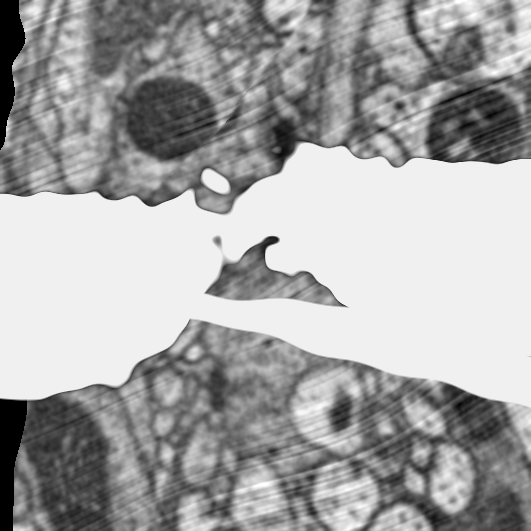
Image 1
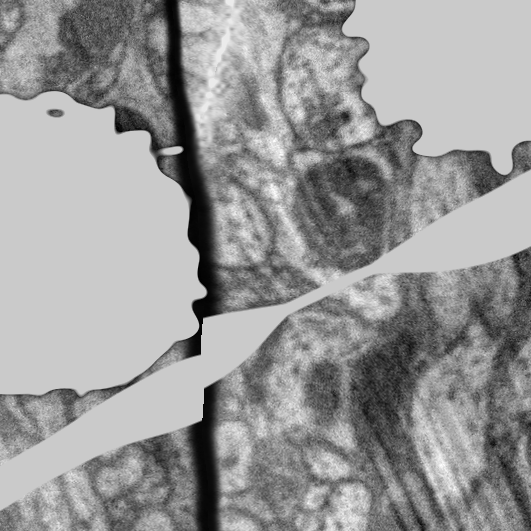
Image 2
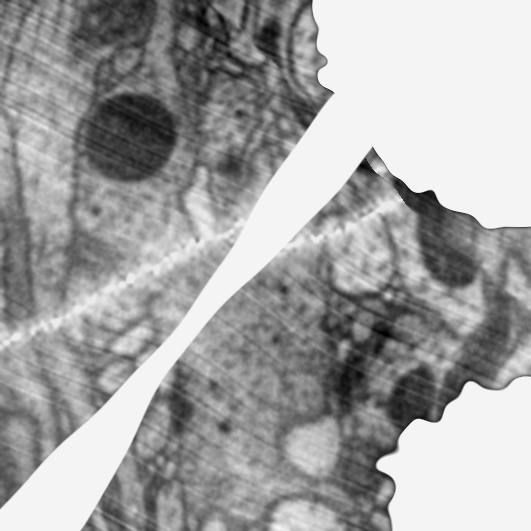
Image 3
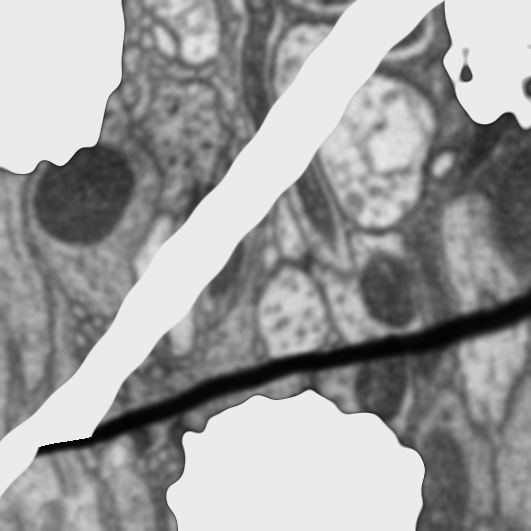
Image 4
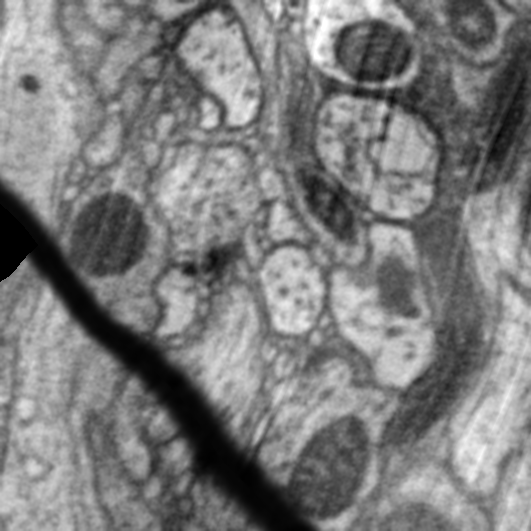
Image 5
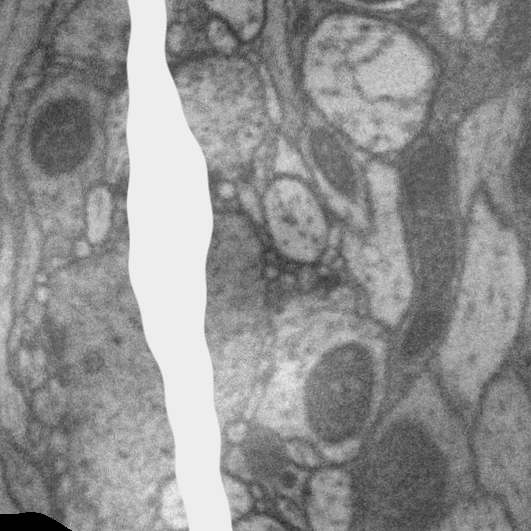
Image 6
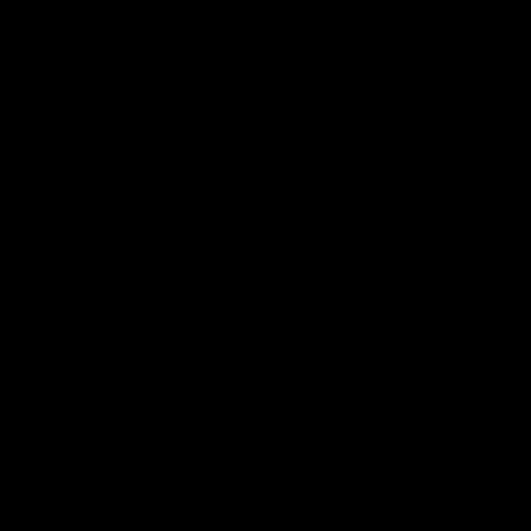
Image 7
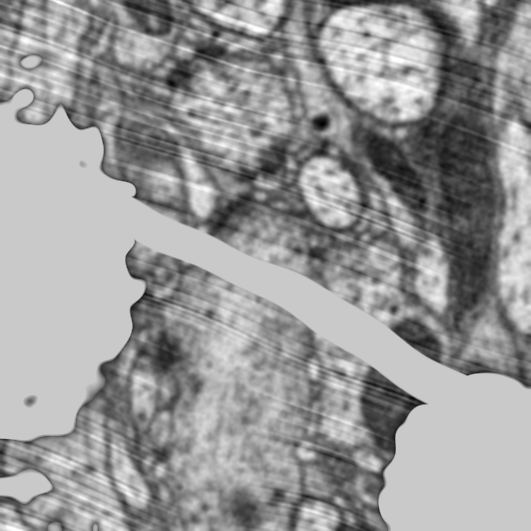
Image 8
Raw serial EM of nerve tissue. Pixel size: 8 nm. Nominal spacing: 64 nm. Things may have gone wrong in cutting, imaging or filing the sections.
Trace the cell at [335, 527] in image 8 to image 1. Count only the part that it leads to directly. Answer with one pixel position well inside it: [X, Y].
[348, 493]

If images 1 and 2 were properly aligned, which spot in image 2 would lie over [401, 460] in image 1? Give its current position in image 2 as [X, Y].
[292, 500]

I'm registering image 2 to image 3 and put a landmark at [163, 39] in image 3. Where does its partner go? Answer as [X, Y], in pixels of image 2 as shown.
[136, 47]

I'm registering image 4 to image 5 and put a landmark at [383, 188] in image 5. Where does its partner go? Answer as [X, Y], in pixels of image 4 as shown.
[367, 194]

